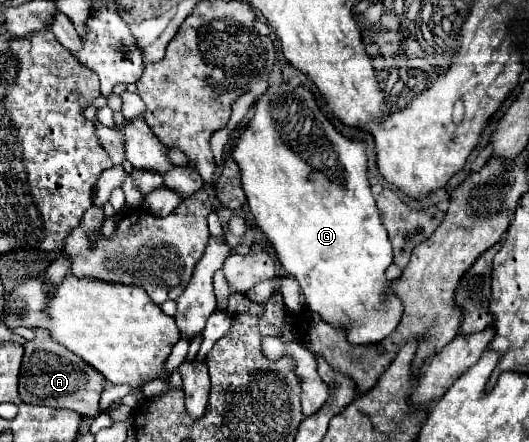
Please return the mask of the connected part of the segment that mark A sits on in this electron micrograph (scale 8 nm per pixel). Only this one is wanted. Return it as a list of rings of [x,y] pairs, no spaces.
[[[37,328],[35,340],[25,344],[25,356],[19,374],[19,398],[25,404],[67,408],[81,416],[95,418],[99,414],[99,396],[103,392],[103,382],[105,378],[93,370],[93,366],[55,342],[45,328]]]

